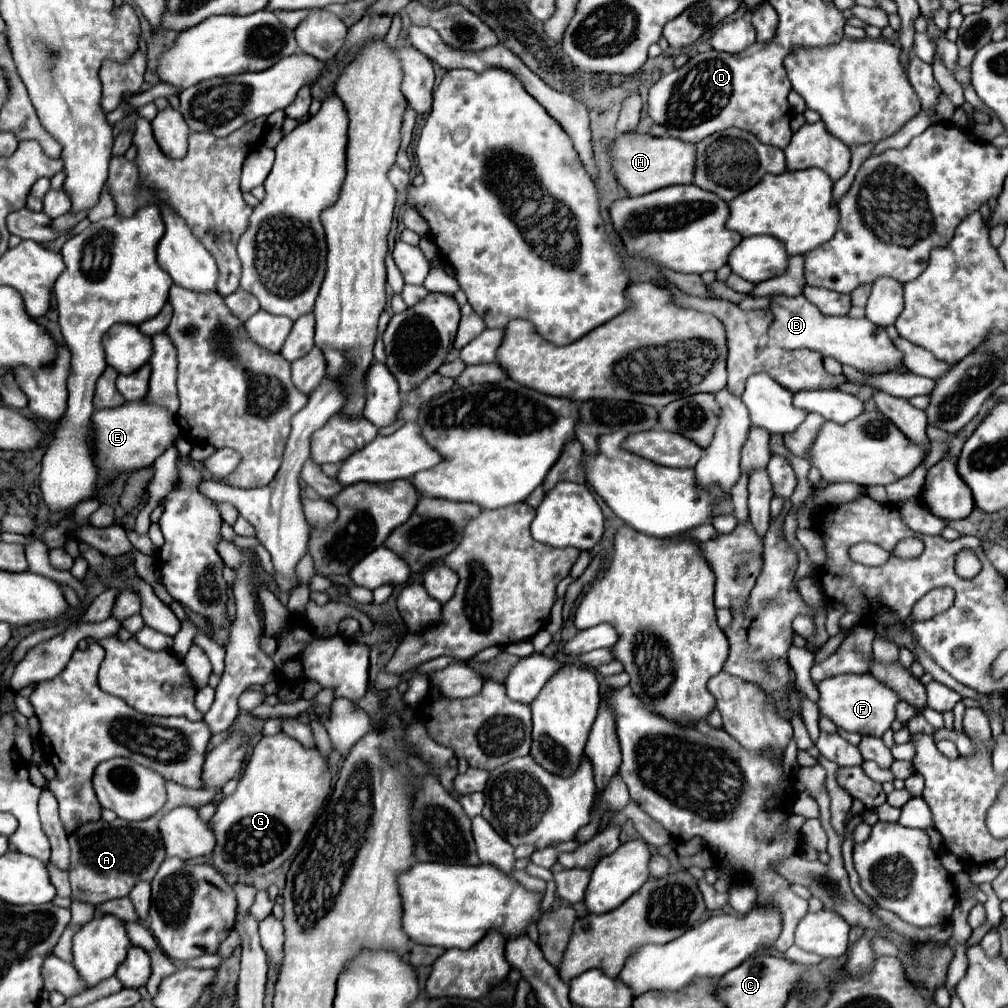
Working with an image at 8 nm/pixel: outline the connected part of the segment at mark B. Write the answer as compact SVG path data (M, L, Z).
M774 296L770 312L774 314L774 322L770 326L770 346L778 346L784 350L808 348L816 350L822 356L832 356L842 364L854 366L864 374L888 374L900 370L904 354L892 344L886 330L868 322L866 318L850 318L850 316L824 316L816 306L812 306L804 296Z

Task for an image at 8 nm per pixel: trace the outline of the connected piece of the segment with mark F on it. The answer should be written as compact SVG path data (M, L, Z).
M844 674L844 676L832 676L816 684L820 698L818 698L818 710L820 716L830 718L838 728L846 732L858 732L862 736L882 736L890 724L896 718L896 704L898 696L888 690L882 682L878 682L872 674Z

